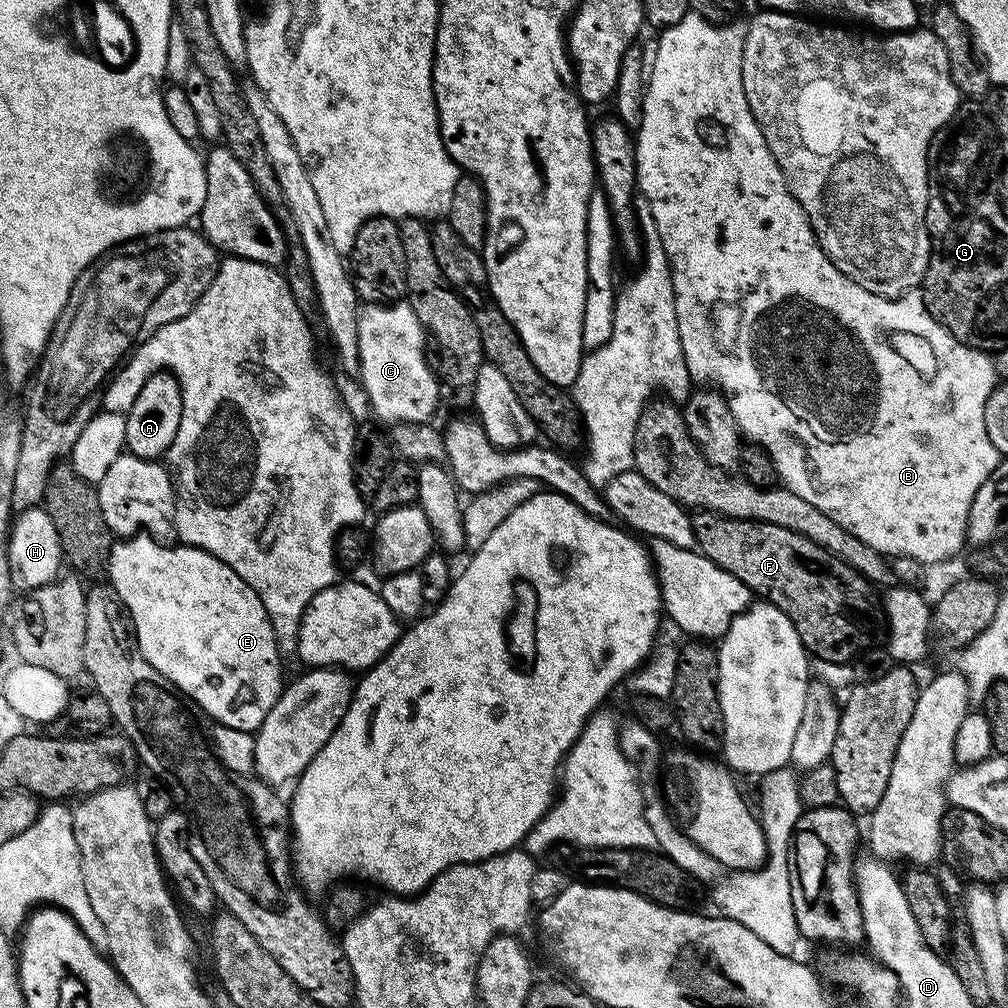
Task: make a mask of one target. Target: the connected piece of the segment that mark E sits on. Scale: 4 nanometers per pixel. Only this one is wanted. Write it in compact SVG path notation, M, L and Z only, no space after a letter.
M147 534L129 536L113 543L106 576L113 590L116 591L120 603L123 604L128 619L132 622L136 645L142 650L146 662L150 662L150 666L154 666L154 670L158 670L158 674L170 678L170 682L174 682L176 689L195 702L197 709L205 717L213 716L217 725L225 724L234 730L255 733L256 729L262 726L266 714L278 702L281 692L286 687L286 679L284 680L284 664L280 661L282 649L277 641L276 632L262 606L262 598L258 598L258 594L254 594L250 585L242 578L238 578L238 574L234 574L230 570L230 566L226 566L226 562L214 558L214 554L210 554L206 550L190 548L187 544L181 543L177 543L175 546L161 544L160 541L153 540Z

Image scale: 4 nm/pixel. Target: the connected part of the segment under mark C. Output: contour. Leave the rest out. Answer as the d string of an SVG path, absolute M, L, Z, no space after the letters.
M397 302L395 304L370 304L361 307L360 321L358 322L358 354L360 355L358 361L358 377L364 383L364 392L368 395L368 400L372 403L372 408L384 420L392 420L391 422L399 422L402 424L427 424L433 418L432 415L436 412L436 407L442 401L442 389L437 373L428 365L428 360L424 357L424 336L426 340L426 329L420 320L414 314L411 304L407 302Z

